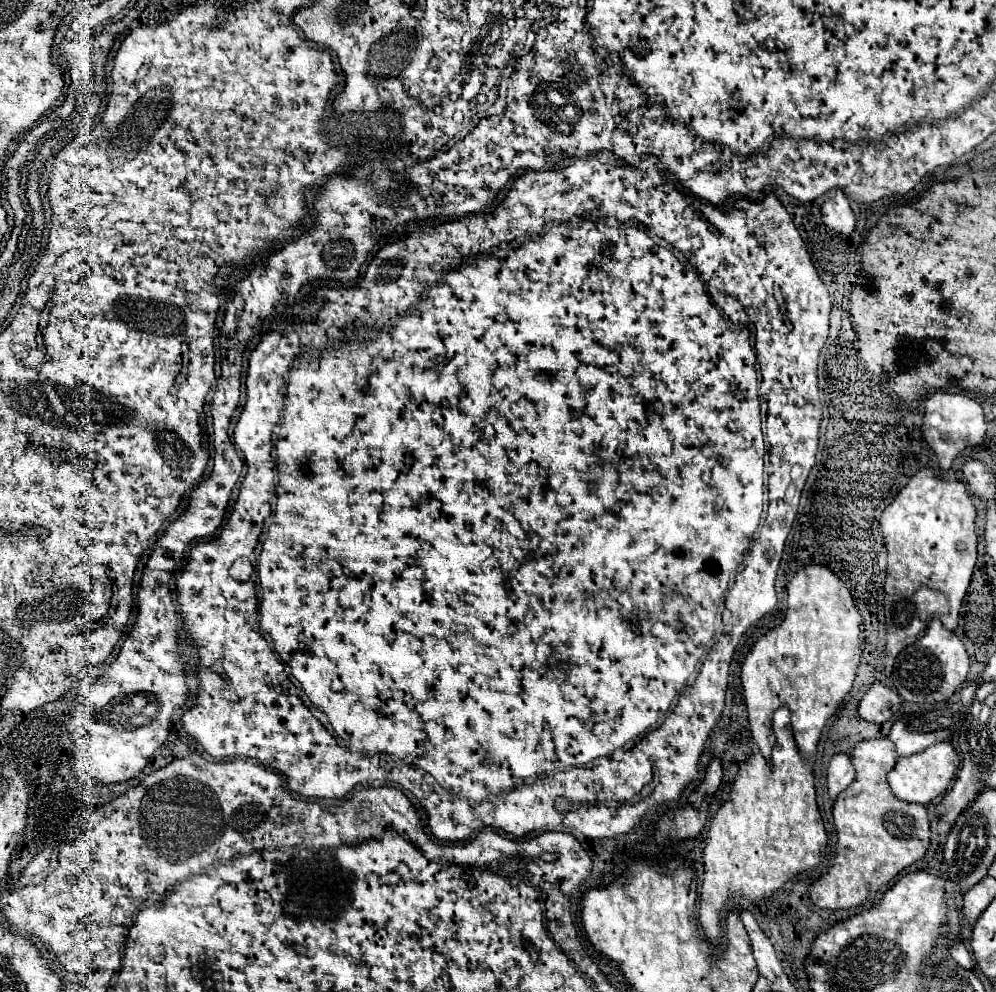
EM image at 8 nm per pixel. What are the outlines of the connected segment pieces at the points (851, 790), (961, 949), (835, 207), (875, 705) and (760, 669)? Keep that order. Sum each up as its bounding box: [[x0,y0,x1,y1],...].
[[810,740,930,910],[952,944,974,970],[822,190,856,236],[858,682,900,724],[742,564,864,764]]

